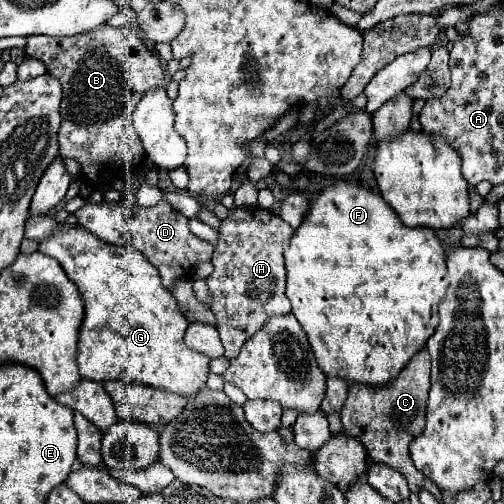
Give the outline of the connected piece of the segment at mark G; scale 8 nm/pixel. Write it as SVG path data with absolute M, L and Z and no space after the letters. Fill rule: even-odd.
M58 224L58 232L52 238L40 242L38 250L62 264L68 278L76 282L84 300L86 314L78 340L78 368L86 380L102 384L108 380L124 380L128 384L154 386L182 396L194 396L206 386L210 358L190 350L184 344L184 332L190 322L182 316L174 296L162 286L156 268L134 246L110 246L88 234L82 226Z

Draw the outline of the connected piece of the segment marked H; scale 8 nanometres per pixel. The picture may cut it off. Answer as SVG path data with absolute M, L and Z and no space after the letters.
M234 208L220 222L218 242L212 254L214 272L206 278L206 286L212 298L210 310L216 316L216 328L228 360L238 356L242 344L258 332L270 316L290 314L290 300L284 294L284 246L292 238L292 232L294 228L278 214L262 208Z

